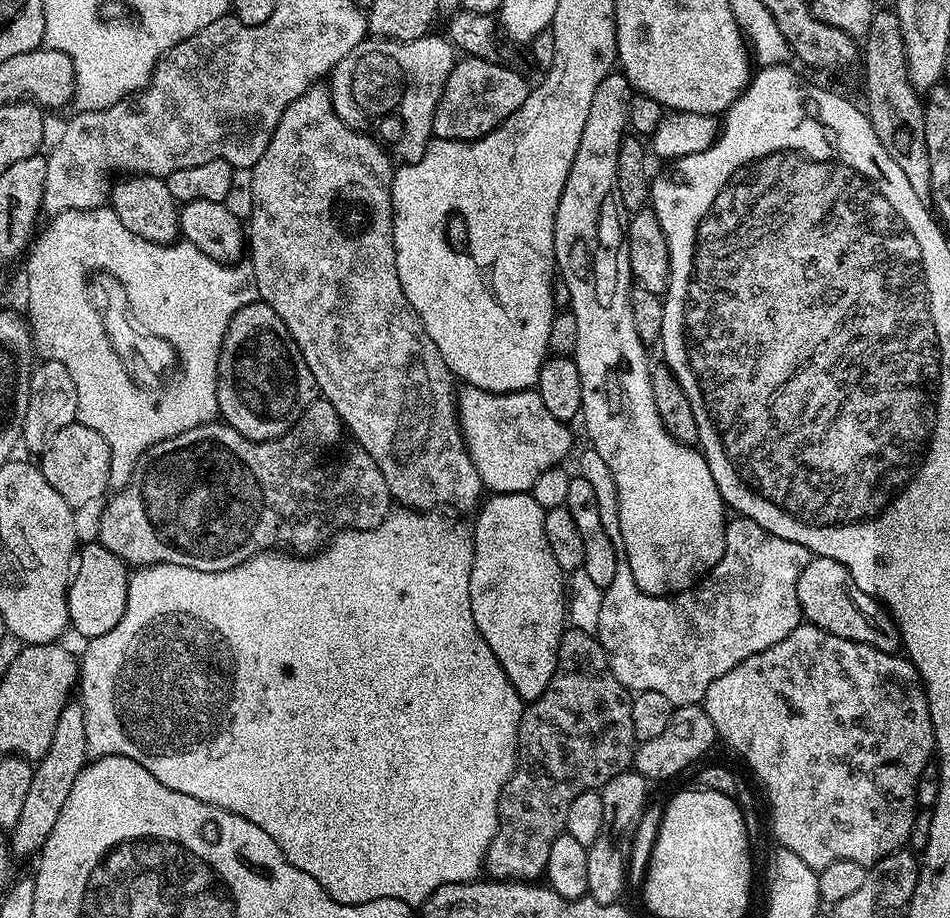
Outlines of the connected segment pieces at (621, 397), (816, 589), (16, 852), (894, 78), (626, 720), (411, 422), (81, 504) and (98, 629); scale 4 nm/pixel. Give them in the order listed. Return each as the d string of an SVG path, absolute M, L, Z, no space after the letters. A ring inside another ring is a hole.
M606 74L602 78L602 82L598 82L598 90L594 90L594 102L590 102L590 115L586 118L586 126L582 130L582 142L578 142L578 154L574 154L574 162L570 166L570 174L566 178L566 186L562 190L562 198L558 202L558 214L556 215L556 221L554 222L554 250L556 251L556 266L558 269L559 279L566 282L566 286L570 286L570 302L572 303L571 311L574 314L574 318L578 318L578 346L574 353L574 359L578 366L578 378L582 378L582 406L580 407L580 416L582 421L584 420L584 428L588 431L590 439L590 447L596 451L598 458L602 458L602 462L606 462L606 466L610 470L610 474L614 478L614 486L618 490L618 522L620 523L620 529L622 530L622 542L624 543L624 549L626 550L626 558L628 559L628 569L630 574L634 574L634 582L638 582L638 586L648 596L671 596L677 592L685 591L697 582L704 579L705 576L711 572L712 567L722 558L722 554L726 550L726 534L724 533L726 527L726 505L723 498L720 497L720 491L718 486L714 482L714 474L710 474L710 466L704 460L703 451L697 450L695 447L680 444L678 441L668 433L662 426L662 418L658 418L658 406L654 406L654 390L652 389L652 369L650 367L650 359L648 360L649 350L646 347L646 343L639 337L638 329L634 324L634 313L631 309L631 292L634 287L634 281L632 279L632 271L630 270L630 262L628 261L628 246L626 243L626 224L622 217L622 209L620 206L620 191L618 190L618 150L620 149L620 143L624 141L626 135L626 129L628 128L628 107L630 106L630 98L634 95L634 89L629 80L623 78L617 78L612 80L612 76Z
M817 556L809 559L806 570L798 578L798 602L803 619L816 628L838 638L862 642L883 652L899 653L902 648L900 632L888 609L870 594L858 590L854 578L838 562Z
M70 702L58 716L58 726L54 728L54 742L50 742L50 750L46 750L44 757L33 767L30 791L26 793L22 815L18 818L18 826L10 833L10 852L13 857L35 857L39 853L46 838L50 838L50 830L54 830L54 822L58 822L58 814L62 814L62 806L66 806L66 798L70 798L74 778L78 778L89 760L84 706L80 702Z
M878 10L874 14L870 30L862 40L862 64L863 60L868 121L872 123L874 134L878 134L878 142L882 142L882 150L886 150L886 154L890 154L894 162L898 162L902 174L906 174L914 194L918 194L920 200L927 201L932 194L932 183L930 158L924 137L924 110L921 97L910 82L906 46L895 11Z
M569 627L565 631L564 637L560 640L558 662L556 663L554 674L548 683L548 689L537 700L531 701L525 707L523 714L520 715L520 729L518 730L518 742L516 743L516 768L500 795L500 825L494 834L484 859L486 872L489 877L509 882L536 882L545 875L546 862L550 858L550 846L554 846L556 839L564 832L566 813L570 810L570 805L574 803L574 798L578 798L578 794L595 792L603 788L606 782L610 782L610 778L614 778L614 774L627 772L633 767L638 741L634 734L634 718L630 718L631 709L632 696L628 689L620 685L618 678L612 672L608 656L600 645L599 639L593 633Z
M320 87L308 88L297 100L290 102L290 106L286 106L270 138L270 146L266 146L266 154L262 154L262 158L258 158L258 162L250 169L252 221L247 221L246 224L246 244L250 249L250 256L252 252L252 276L256 279L257 290L260 291L259 299L269 304L274 314L282 318L286 330L290 330L298 350L302 350L302 358L306 358L306 366L310 366L310 374L314 374L319 395L328 400L330 406L334 406L351 439L364 448L370 458L374 458L378 470L382 470L382 478L386 478L386 486L393 501L408 510L457 508L460 512L468 512L473 507L472 512L481 503L486 489L464 444L464 435L460 432L458 384L442 354L438 354L438 346L430 338L430 334L426 334L420 315L410 306L398 278L392 225L393 157L371 135L358 132L346 122L342 122L332 105L331 91L327 87Z
M79 422L54 434L52 441L39 453L38 467L46 482L62 494L73 510L81 510L95 500L103 501L104 491L110 488L110 446L98 430L90 430L90 426Z
M99 542L83 545L78 556L78 563L74 568L71 584L68 585L68 623L71 631L84 636L88 640L98 638L110 630L118 622L122 622L122 614L126 607L126 565L124 561L118 560L113 552L108 552L106 546Z

